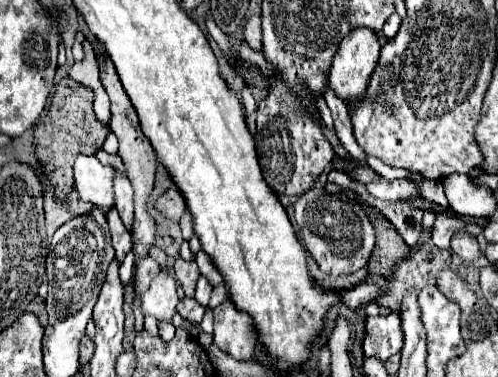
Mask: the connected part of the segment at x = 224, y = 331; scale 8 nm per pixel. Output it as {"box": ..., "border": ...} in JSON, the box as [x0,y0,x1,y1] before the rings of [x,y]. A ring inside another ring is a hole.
{"box":[214,297,258,361],"border":[[[230,297],[214,309],[214,345],[238,361],[248,361],[254,355],[258,333],[246,311],[240,311]]]}

